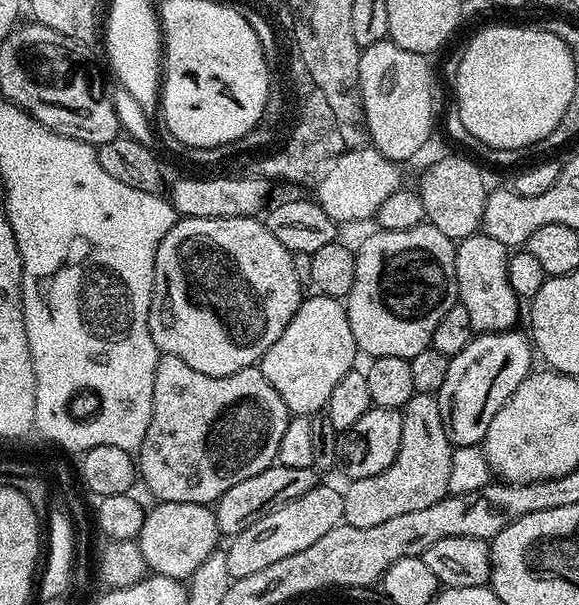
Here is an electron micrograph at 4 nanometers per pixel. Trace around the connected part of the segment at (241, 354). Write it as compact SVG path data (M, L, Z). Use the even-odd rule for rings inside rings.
M180 217L165 232L165 240L157 248L155 257L155 291L151 297L149 308L149 332L153 336L153 344L159 349L160 354L177 356L177 360L185 360L189 368L197 368L197 372L205 372L205 376L229 376L233 372L243 370L247 366L255 366L264 352L273 348L285 332L285 324L293 320L297 308L302 304L305 297L305 288L297 280L294 260L291 251L269 232L269 228L258 217L253 218L185 218Z

